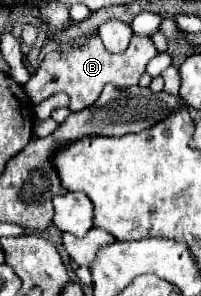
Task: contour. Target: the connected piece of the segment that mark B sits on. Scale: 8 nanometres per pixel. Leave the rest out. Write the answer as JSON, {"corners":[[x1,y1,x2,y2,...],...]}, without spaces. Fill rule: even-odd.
{"corners":[[91,35,91,37,87,37,85,43,73,47,65,53,57,53,57,51,49,53,41,61,39,69,31,75,31,79,27,81,27,85,23,89,25,89,25,93,27,93,27,97,31,99,33,105,39,105,43,99,55,95,55,93,67,93,69,95,69,109,81,111,81,109,93,105,99,99,99,95,101,95,101,91,107,83,111,83,115,87,137,85,139,77,145,71,145,65,157,53,159,51,157,51,157,47,151,39,143,39,143,37,135,35,125,53,113,55,103,47,103,43,97,35]]}

